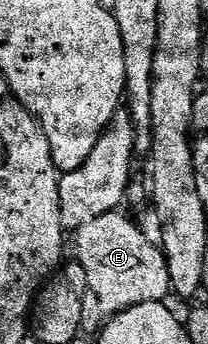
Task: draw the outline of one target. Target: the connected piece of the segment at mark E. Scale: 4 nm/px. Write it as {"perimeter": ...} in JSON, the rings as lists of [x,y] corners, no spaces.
{"perimeter":[[[116,209],[101,217],[96,217],[93,221],[89,221],[89,225],[81,225],[73,235],[75,239],[74,262],[79,263],[81,269],[85,269],[88,292],[98,292],[102,303],[100,313],[103,317],[117,315],[120,311],[128,311],[131,307],[136,307],[138,303],[158,303],[166,300],[168,298],[166,295],[172,294],[167,258],[156,244],[147,240],[138,222],[134,218],[126,219],[121,212],[122,210]]]}

